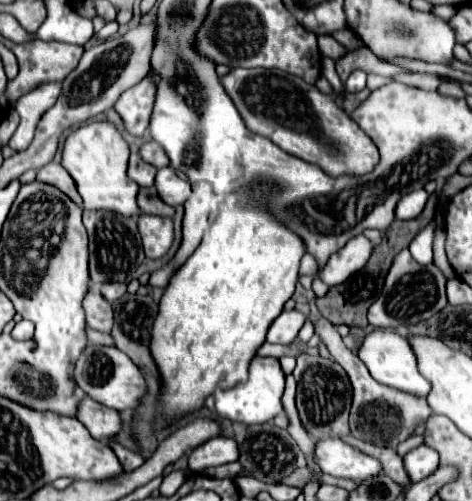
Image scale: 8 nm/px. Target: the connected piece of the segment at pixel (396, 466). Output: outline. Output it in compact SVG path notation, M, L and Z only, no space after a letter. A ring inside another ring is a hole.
M342 435L340 439L344 439L344 441L348 441L352 447L358 447L358 449L362 449L366 455L370 455L370 457L374 457L374 459L378 459L380 463L382 463L382 469L384 469L384 473L390 477L390 479L394 479L396 483L400 483L400 485L410 485L410 479L408 479L408 475L406 475L406 469L404 469L404 463L402 463L402 457L398 457L398 453L394 451L394 449L386 449L386 447L378 447L378 445L372 445L372 443L362 443L360 439L354 439L352 435Z

